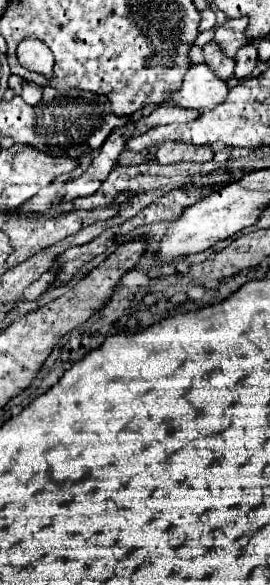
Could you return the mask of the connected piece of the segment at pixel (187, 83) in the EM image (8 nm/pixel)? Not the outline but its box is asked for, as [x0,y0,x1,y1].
[167,65,227,109]

